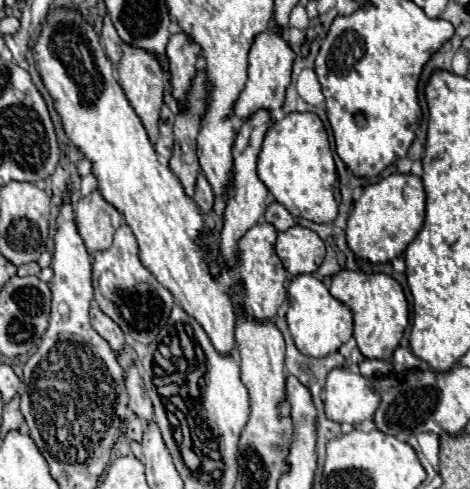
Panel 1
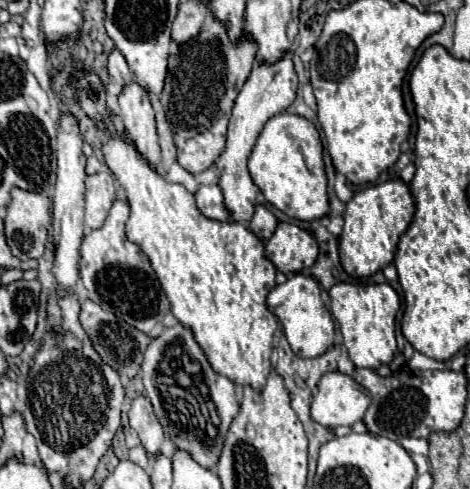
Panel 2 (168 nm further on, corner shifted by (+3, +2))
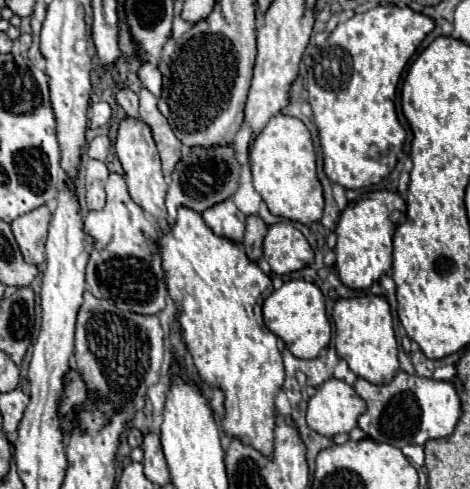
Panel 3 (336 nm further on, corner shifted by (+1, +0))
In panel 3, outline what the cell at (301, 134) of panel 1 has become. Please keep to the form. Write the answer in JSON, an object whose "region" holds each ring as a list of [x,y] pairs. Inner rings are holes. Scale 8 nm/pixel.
{"region":[[[275,114],[253,138],[249,150],[253,188],[267,204],[269,212],[301,224],[313,224],[323,216],[323,188],[315,172],[315,152],[311,134],[299,118]]]}

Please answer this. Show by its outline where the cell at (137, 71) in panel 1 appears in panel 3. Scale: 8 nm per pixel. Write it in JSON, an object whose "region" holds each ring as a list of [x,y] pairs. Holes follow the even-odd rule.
{"region":[[[125,118],[119,124],[119,134],[115,140],[115,150],[117,156],[123,164],[125,170],[125,182],[129,188],[129,194],[137,206],[141,206],[147,214],[151,214],[157,220],[165,220],[165,194],[167,194],[167,184],[161,172],[161,160],[157,154],[157,146],[151,138],[151,130],[147,124],[135,118]]]}

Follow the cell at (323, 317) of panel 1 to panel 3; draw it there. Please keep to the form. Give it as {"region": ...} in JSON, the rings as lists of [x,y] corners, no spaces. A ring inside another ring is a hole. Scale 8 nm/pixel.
{"region":[[[302,279],[289,280],[263,302],[265,326],[279,336],[297,358],[315,358],[331,340],[331,324],[321,290]]]}

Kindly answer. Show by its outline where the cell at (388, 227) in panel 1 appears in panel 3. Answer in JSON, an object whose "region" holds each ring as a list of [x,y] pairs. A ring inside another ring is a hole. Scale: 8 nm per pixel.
{"region":[[[375,190],[363,194],[359,200],[349,202],[337,222],[337,244],[335,244],[335,268],[341,282],[351,290],[367,290],[383,274],[391,270],[393,234],[399,224],[407,218],[405,200],[389,190]]]}

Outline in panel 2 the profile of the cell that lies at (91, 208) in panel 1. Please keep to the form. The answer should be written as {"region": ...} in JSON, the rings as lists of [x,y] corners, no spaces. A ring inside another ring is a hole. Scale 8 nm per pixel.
{"region":[[[99,172],[95,176],[87,176],[85,188],[85,226],[89,230],[101,228],[117,196],[115,180],[109,172]]]}

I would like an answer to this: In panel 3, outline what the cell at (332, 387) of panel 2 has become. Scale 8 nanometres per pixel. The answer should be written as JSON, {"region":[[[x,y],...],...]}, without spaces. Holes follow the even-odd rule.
{"region":[[[331,378],[323,382],[307,406],[307,424],[321,436],[349,434],[357,426],[357,418],[365,412],[365,402],[353,386]]]}

